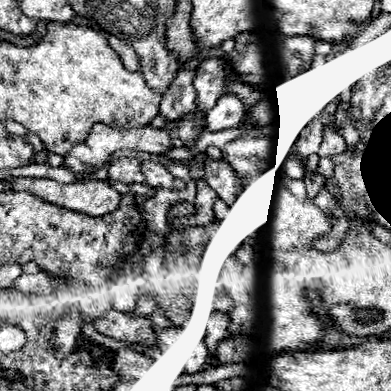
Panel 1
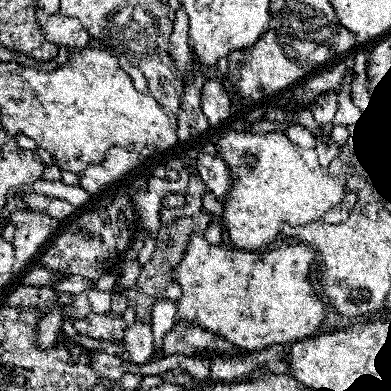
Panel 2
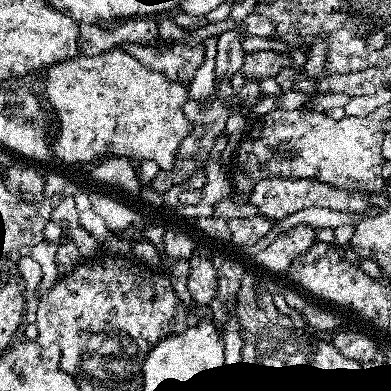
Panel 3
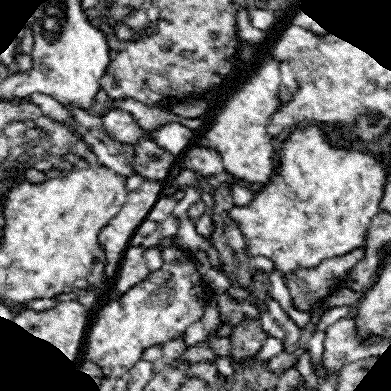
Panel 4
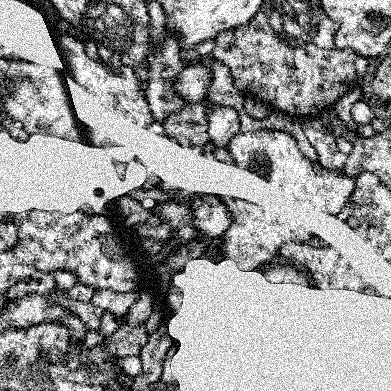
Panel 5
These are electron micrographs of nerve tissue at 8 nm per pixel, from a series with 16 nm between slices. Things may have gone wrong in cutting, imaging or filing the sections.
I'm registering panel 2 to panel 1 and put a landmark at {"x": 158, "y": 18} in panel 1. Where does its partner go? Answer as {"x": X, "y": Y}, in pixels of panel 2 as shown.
{"x": 159, "y": 36}

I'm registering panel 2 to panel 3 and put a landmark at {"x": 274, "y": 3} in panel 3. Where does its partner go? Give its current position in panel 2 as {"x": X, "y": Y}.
{"x": 93, "y": 385}

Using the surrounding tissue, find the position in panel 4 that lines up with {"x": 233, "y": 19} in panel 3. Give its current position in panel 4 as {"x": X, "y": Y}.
{"x": 303, "y": 349}

